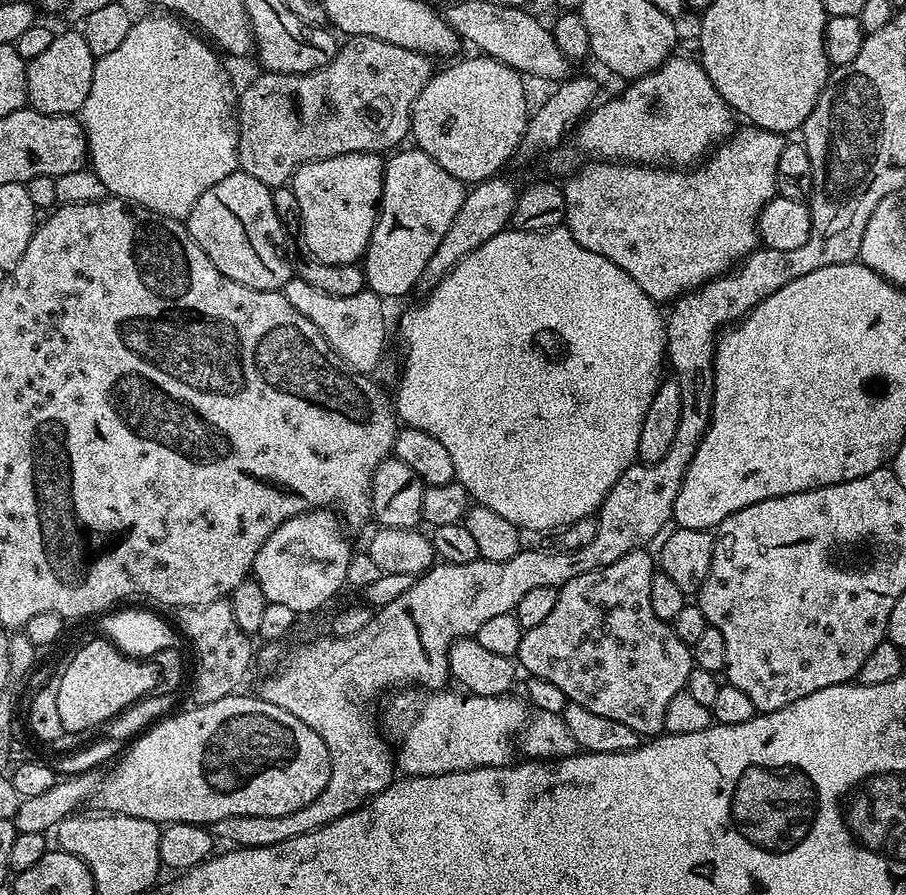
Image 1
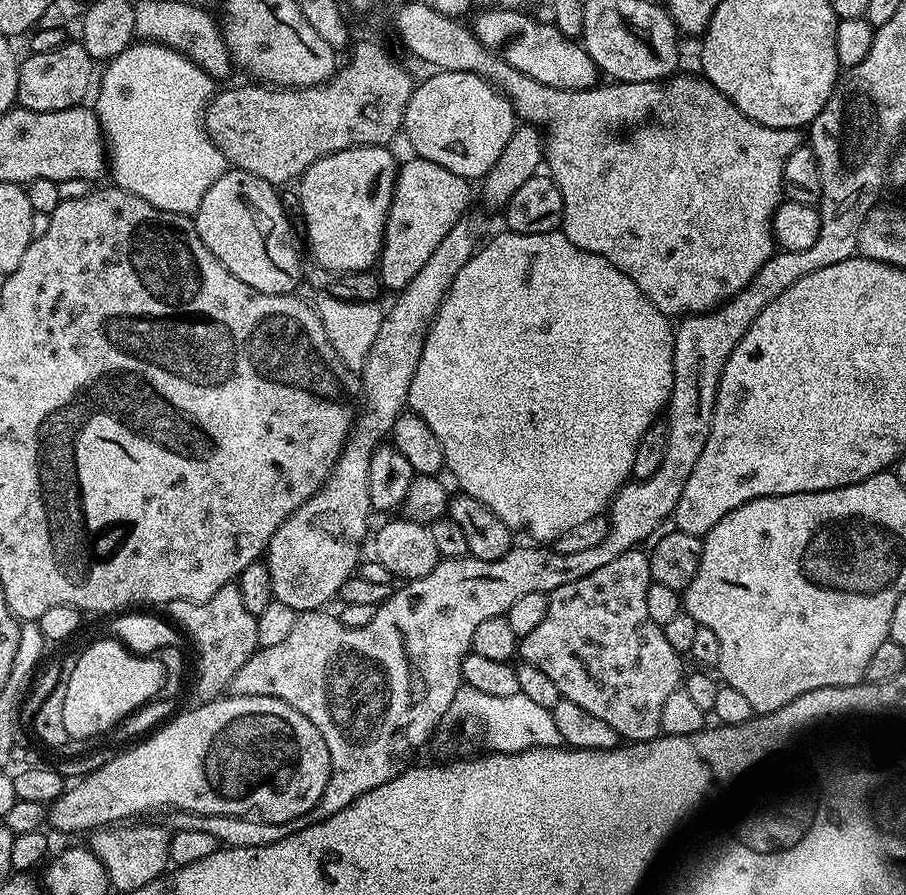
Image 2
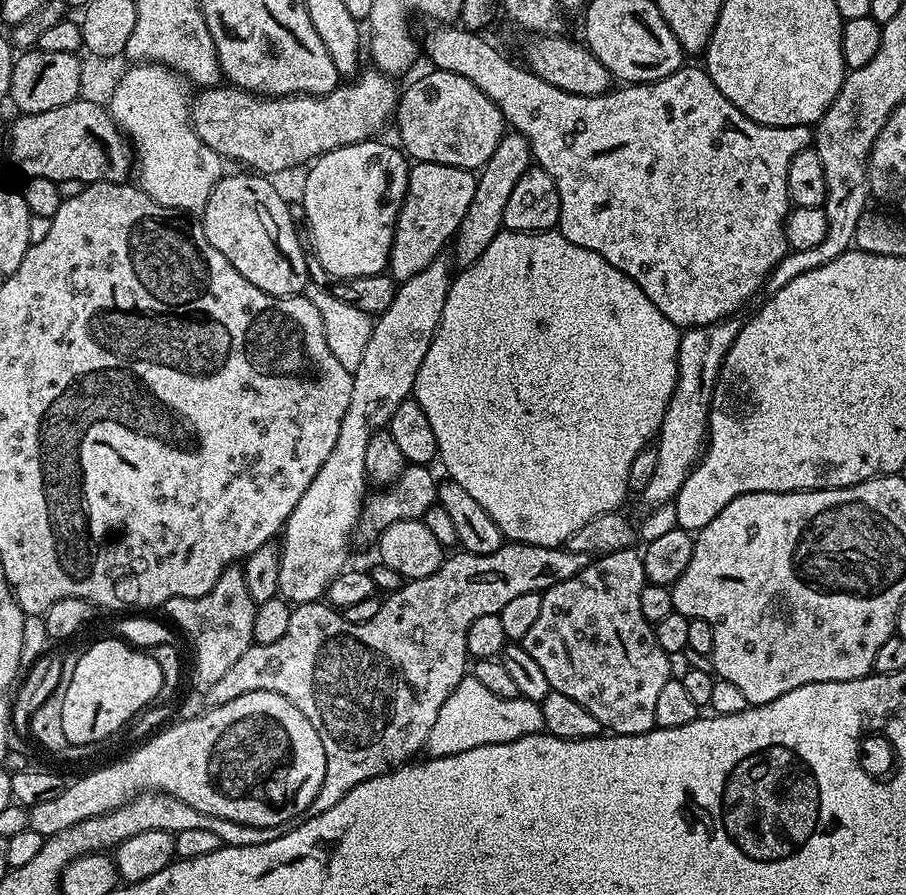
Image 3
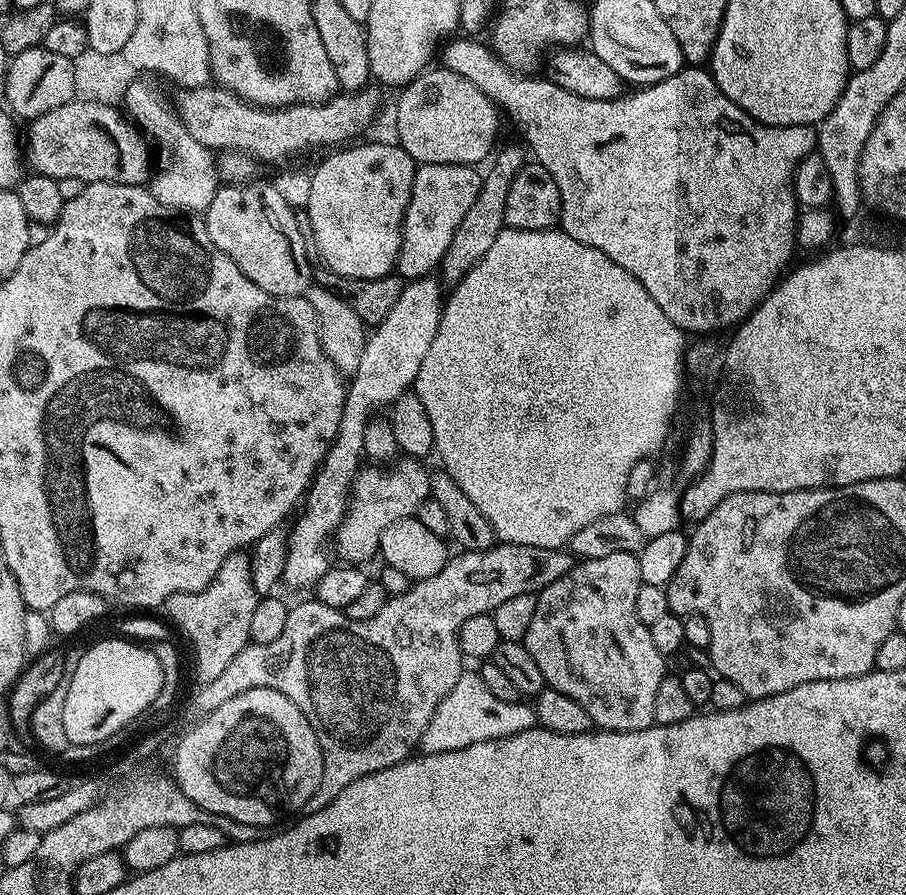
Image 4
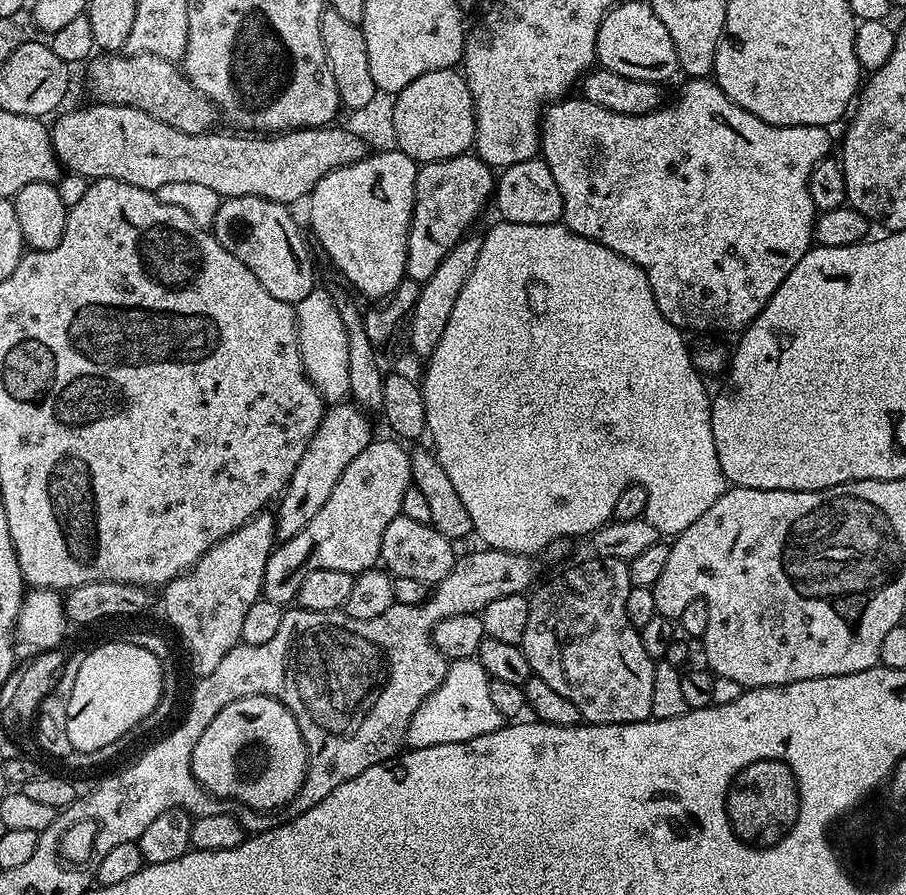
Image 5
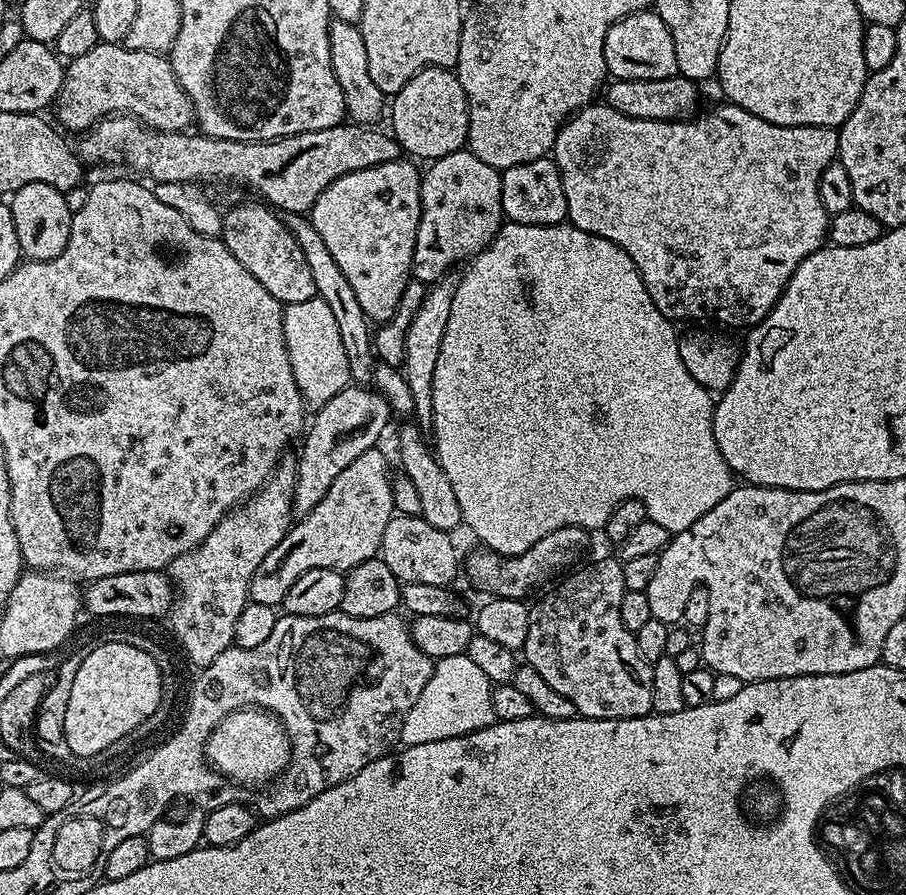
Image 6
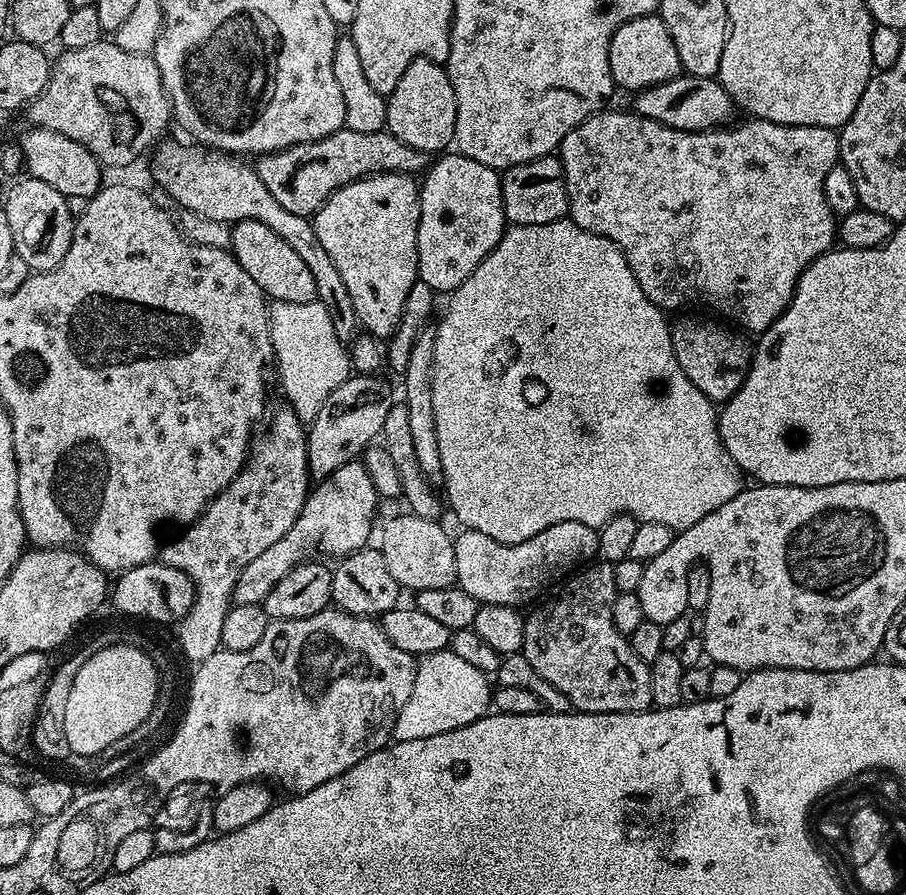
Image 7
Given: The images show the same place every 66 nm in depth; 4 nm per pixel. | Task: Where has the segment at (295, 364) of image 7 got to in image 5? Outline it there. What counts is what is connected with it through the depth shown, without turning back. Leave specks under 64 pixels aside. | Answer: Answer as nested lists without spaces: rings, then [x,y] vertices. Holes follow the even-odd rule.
[[[313,290],[295,306],[296,329],[300,339],[300,353],[304,363],[304,373],[328,402],[340,402],[349,395],[350,350],[346,340],[346,326],[342,326],[342,314],[332,300],[332,292]]]

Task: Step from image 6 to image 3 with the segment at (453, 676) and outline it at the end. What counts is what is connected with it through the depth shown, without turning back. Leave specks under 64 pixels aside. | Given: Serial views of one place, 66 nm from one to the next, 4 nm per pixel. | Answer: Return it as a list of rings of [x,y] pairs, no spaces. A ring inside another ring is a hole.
[[[468,674],[462,682],[458,682],[458,686],[454,686],[454,694],[442,702],[442,710],[438,710],[434,726],[430,726],[424,748],[429,757],[453,756],[462,754],[462,750],[474,750],[474,746],[514,742],[523,736],[532,736],[535,732],[544,732],[542,710],[537,701],[525,700],[521,695],[509,700],[498,698],[498,694],[490,694],[482,682]]]

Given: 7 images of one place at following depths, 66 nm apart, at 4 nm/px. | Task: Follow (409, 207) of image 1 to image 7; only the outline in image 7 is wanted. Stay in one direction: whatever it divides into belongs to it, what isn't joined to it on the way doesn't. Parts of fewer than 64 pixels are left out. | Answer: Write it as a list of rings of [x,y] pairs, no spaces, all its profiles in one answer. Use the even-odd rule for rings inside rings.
[[[449,154],[441,155],[439,159],[437,159],[441,160],[438,161],[437,164],[435,161],[435,163],[423,173],[422,179],[419,181],[420,221],[418,222],[418,279],[422,282],[426,282],[426,286],[433,288],[437,294],[451,294],[455,288],[462,286],[462,282],[466,282],[466,278],[470,278],[470,274],[474,274],[474,270],[478,270],[480,263],[492,253],[494,246],[498,246],[498,242],[503,238],[506,231],[504,207],[502,206],[502,186],[500,185],[501,173],[490,166],[482,166],[482,162],[474,162],[474,158],[466,158],[459,154],[448,155]]]

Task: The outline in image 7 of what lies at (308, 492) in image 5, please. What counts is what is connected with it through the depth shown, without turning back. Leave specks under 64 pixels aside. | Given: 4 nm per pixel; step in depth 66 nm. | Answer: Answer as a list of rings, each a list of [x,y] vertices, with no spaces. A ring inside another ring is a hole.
[[[352,374],[326,398],[318,418],[307,429],[308,470],[313,477],[323,478],[334,474],[344,464],[357,459],[372,440],[383,433],[386,414],[390,414],[394,397],[392,388],[380,374]]]

